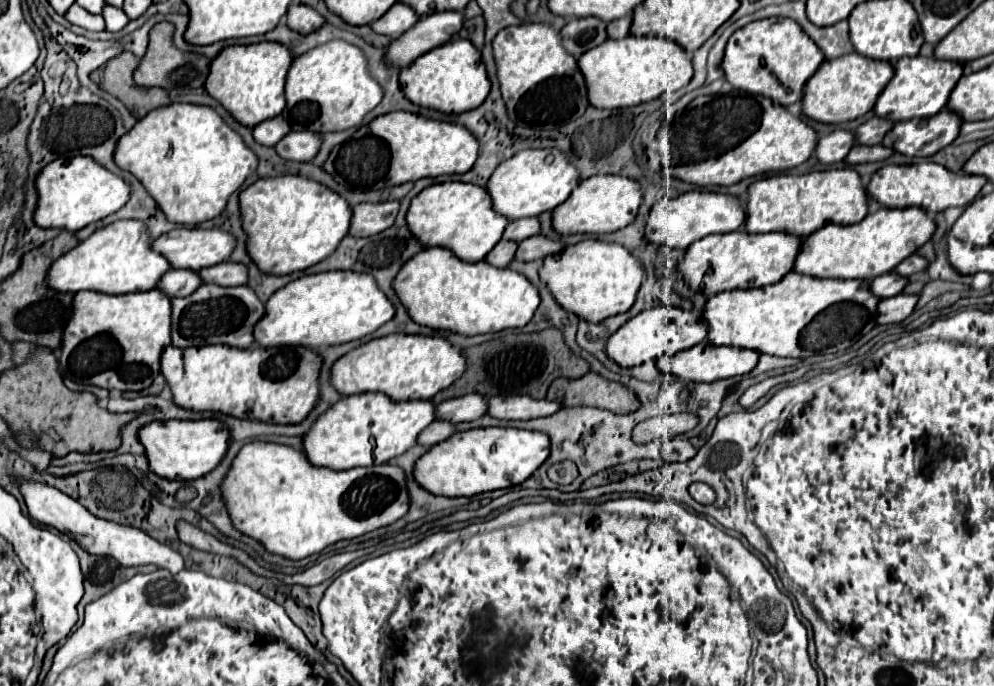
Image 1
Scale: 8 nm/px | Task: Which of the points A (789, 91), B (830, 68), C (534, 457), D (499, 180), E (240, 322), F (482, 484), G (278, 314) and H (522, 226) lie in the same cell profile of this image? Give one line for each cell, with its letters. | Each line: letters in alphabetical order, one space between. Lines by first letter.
A
B
C F
D
E
G
H

